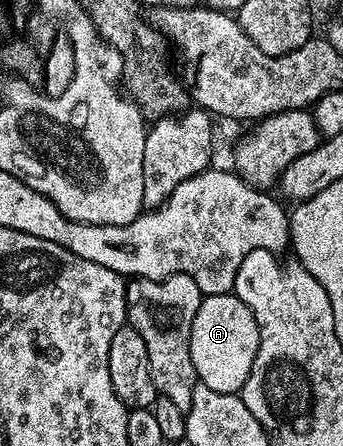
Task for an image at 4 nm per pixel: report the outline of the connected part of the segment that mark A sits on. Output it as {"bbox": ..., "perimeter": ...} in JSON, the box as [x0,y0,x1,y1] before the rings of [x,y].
{"bbox":[189,292,258,394],"perimeter":[[[231,292],[203,297],[201,306],[197,306],[197,318],[193,318],[193,334],[189,334],[189,354],[193,354],[193,370],[198,383],[221,394],[242,393],[249,378],[249,370],[253,370],[253,358],[257,358],[258,345],[257,318],[253,318],[253,310],[249,310],[249,306],[241,302],[241,298]]]}

